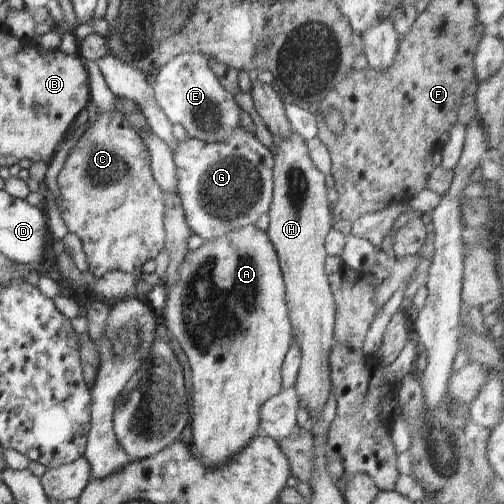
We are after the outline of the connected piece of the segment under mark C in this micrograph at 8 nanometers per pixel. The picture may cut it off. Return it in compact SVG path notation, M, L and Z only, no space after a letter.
M115 111L99 112L94 124L71 149L57 177L60 196L56 202L60 217L66 223L68 233L74 233L80 239L88 271L96 279L110 271L121 271L140 278L144 264L155 260L165 248L163 192L151 173L149 154L140 131L126 125L124 120L125 117Z

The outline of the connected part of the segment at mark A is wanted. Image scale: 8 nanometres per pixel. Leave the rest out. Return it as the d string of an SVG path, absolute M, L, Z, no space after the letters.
M254 225L244 226L189 251L178 268L178 279L167 292L161 322L180 343L192 369L190 424L194 446L205 466L224 465L258 434L260 408L281 392L281 369L294 342L280 262L266 232Z

